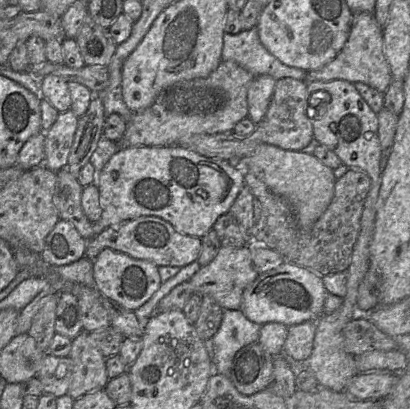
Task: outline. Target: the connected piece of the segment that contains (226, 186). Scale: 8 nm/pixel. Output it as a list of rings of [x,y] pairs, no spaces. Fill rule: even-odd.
[[[180,145],[124,146],[99,172],[96,185],[102,214],[93,222],[94,236],[112,225],[142,216],[157,216],[168,221],[179,233],[201,238],[220,215],[229,211],[245,181],[243,168],[232,167],[227,160],[207,157]]]

